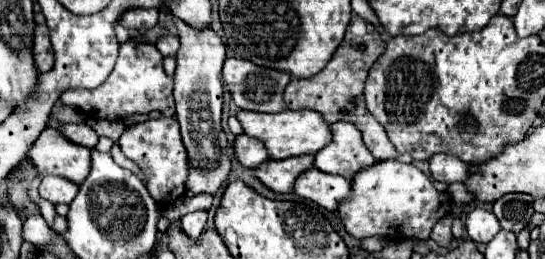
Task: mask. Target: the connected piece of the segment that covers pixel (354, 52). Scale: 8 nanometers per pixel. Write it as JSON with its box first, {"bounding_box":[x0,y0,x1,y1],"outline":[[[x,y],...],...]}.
{"bounding_box":[284,23,400,161],"outline":[[[366,23],[366,35],[364,37],[356,37],[348,29],[342,45],[336,49],[336,53],[332,55],[328,65],[318,75],[310,77],[310,79],[292,79],[288,83],[288,87],[284,91],[286,109],[318,111],[328,125],[338,123],[338,121],[348,121],[354,127],[358,127],[358,131],[364,137],[366,147],[370,147],[370,153],[378,161],[396,159],[400,153],[390,143],[390,139],[386,137],[386,131],[382,131],[382,125],[374,119],[374,115],[370,115],[370,111],[366,111],[366,103],[364,103],[364,81],[368,77],[370,67],[374,65],[374,59],[378,59],[384,53],[384,49],[386,49],[386,41],[382,39],[382,35],[376,31],[374,25]]]}

